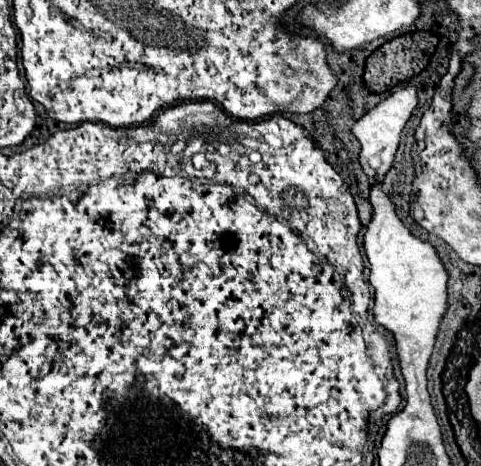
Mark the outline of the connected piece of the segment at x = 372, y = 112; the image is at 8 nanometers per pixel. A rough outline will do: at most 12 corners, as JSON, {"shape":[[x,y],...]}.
{"shape":[[403,87],[355,125],[369,183],[393,167],[401,131],[417,107]]}

